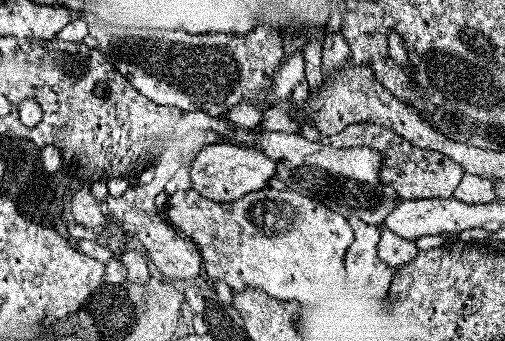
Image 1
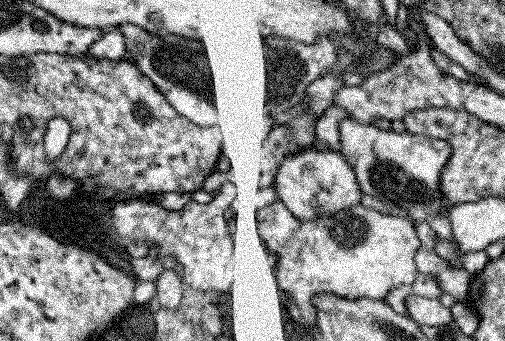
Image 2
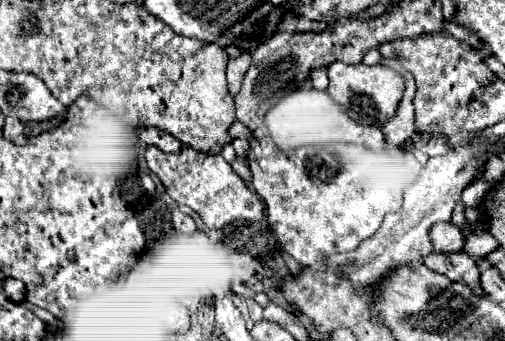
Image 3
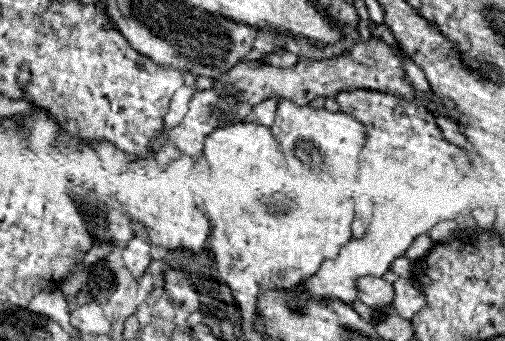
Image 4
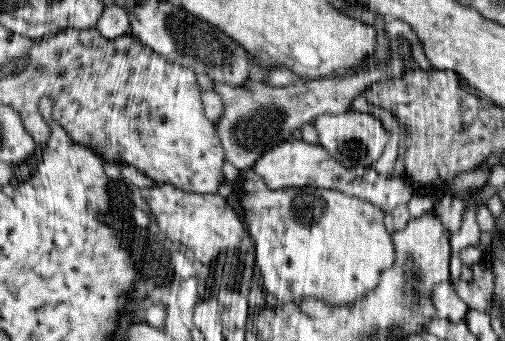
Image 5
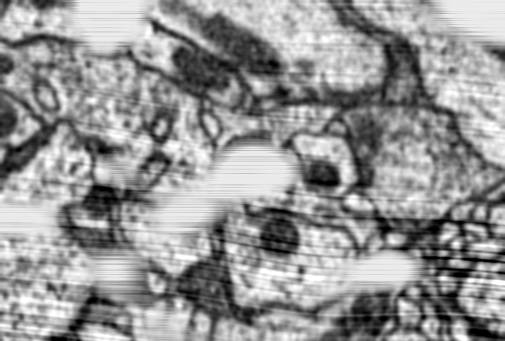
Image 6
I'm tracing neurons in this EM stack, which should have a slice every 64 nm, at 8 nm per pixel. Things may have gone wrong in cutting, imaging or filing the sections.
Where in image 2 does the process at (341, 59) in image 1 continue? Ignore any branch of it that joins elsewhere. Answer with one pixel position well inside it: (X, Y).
(391, 40)

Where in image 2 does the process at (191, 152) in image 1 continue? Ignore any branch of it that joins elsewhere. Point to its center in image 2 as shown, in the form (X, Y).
(295, 134)

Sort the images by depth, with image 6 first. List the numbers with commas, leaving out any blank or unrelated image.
6, 5, 3, 4, 2, 1

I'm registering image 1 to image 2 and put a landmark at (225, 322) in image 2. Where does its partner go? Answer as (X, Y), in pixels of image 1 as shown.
(206, 312)

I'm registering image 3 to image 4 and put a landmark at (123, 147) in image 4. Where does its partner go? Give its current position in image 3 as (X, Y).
(184, 132)

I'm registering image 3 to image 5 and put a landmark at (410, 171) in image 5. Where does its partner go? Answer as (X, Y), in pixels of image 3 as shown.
(416, 128)

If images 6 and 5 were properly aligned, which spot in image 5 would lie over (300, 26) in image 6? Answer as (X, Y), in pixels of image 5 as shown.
(294, 10)

